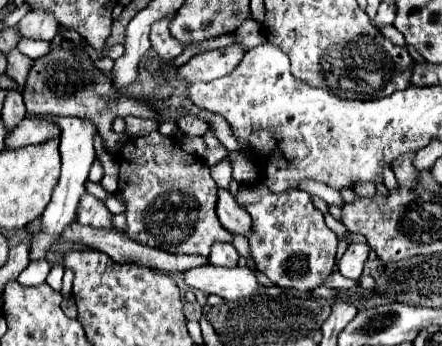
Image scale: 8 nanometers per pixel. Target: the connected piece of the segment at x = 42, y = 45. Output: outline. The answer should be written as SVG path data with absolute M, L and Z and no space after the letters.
M21 39L21 41L17 43L17 49L19 49L23 55L27 55L29 59L39 59L39 57L45 57L51 47L49 47L49 43L45 43L45 41L27 41L27 39Z

